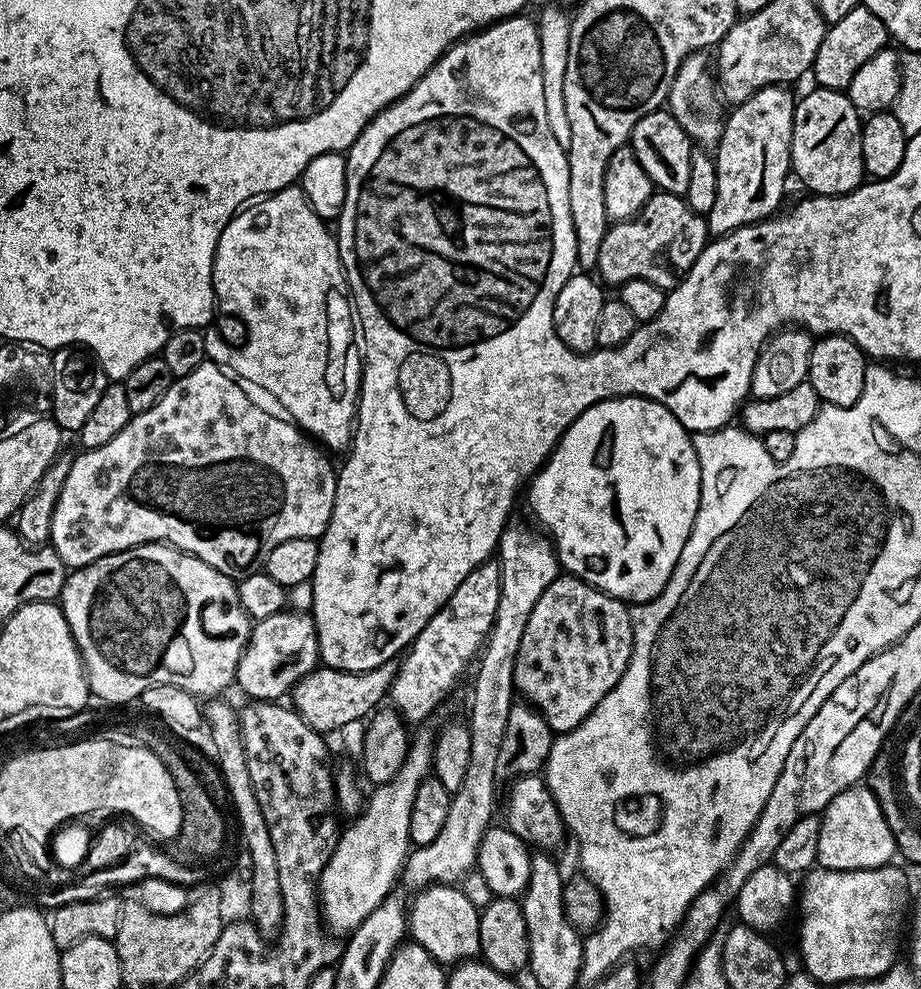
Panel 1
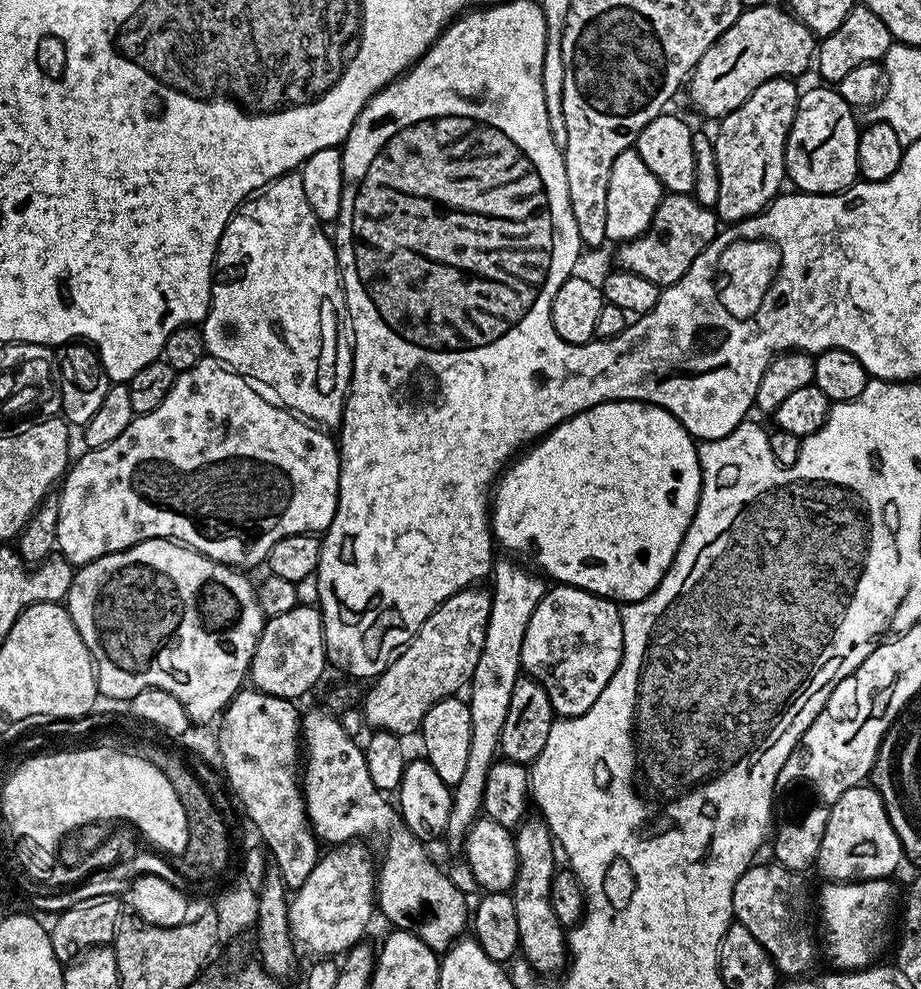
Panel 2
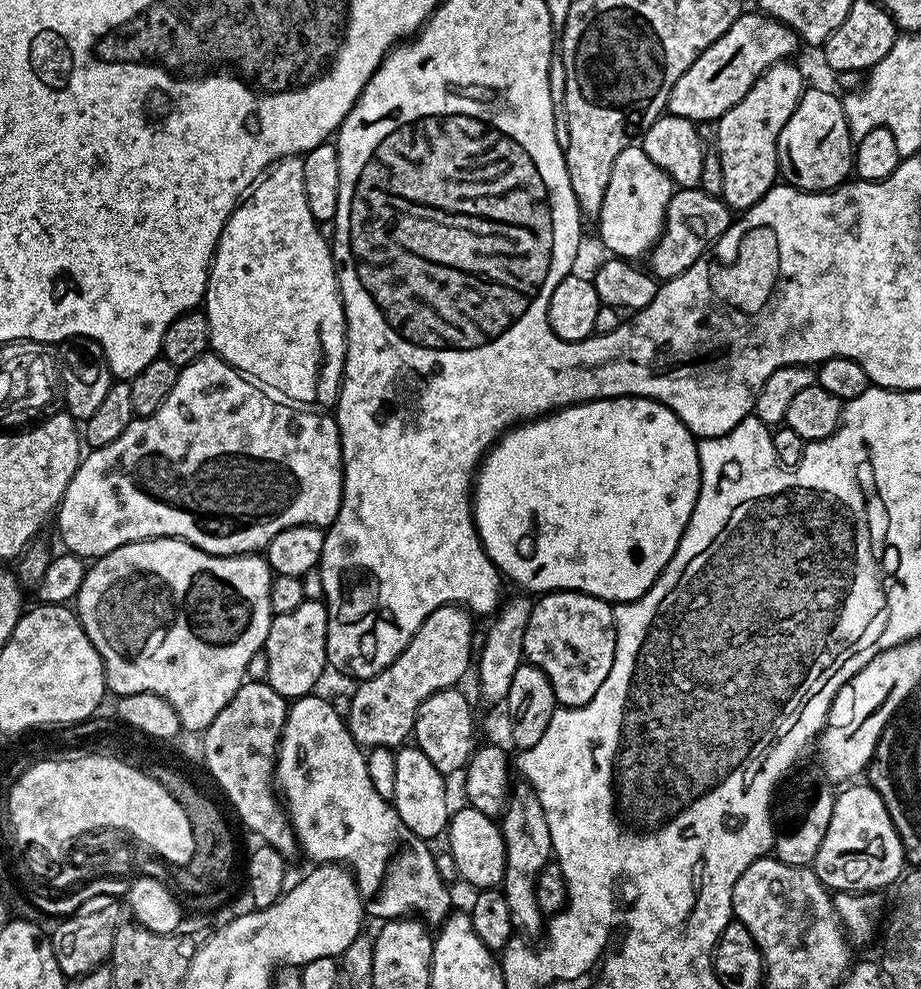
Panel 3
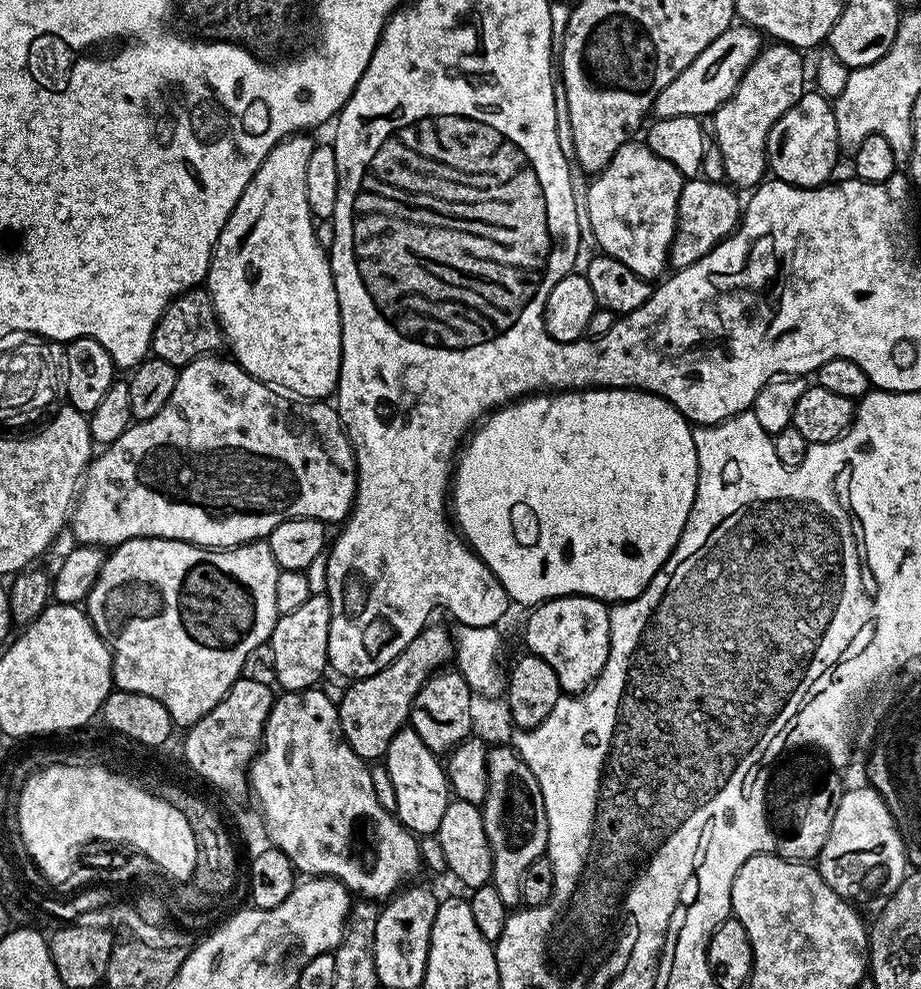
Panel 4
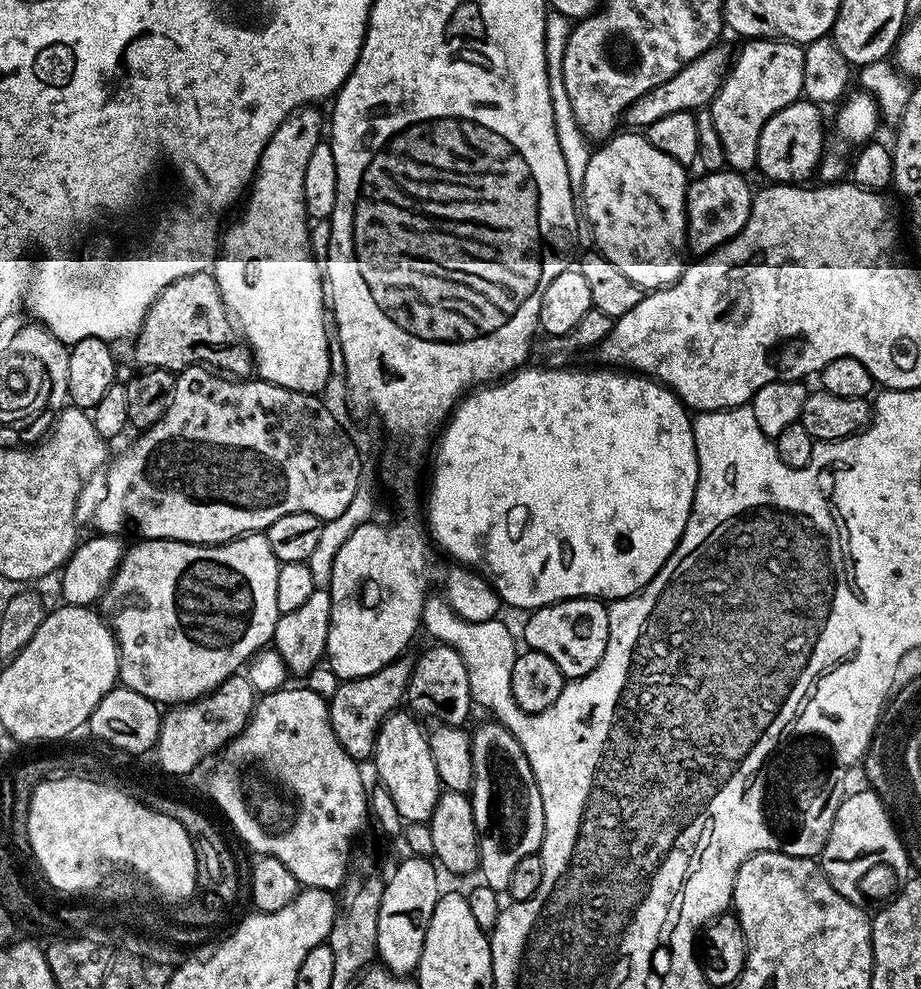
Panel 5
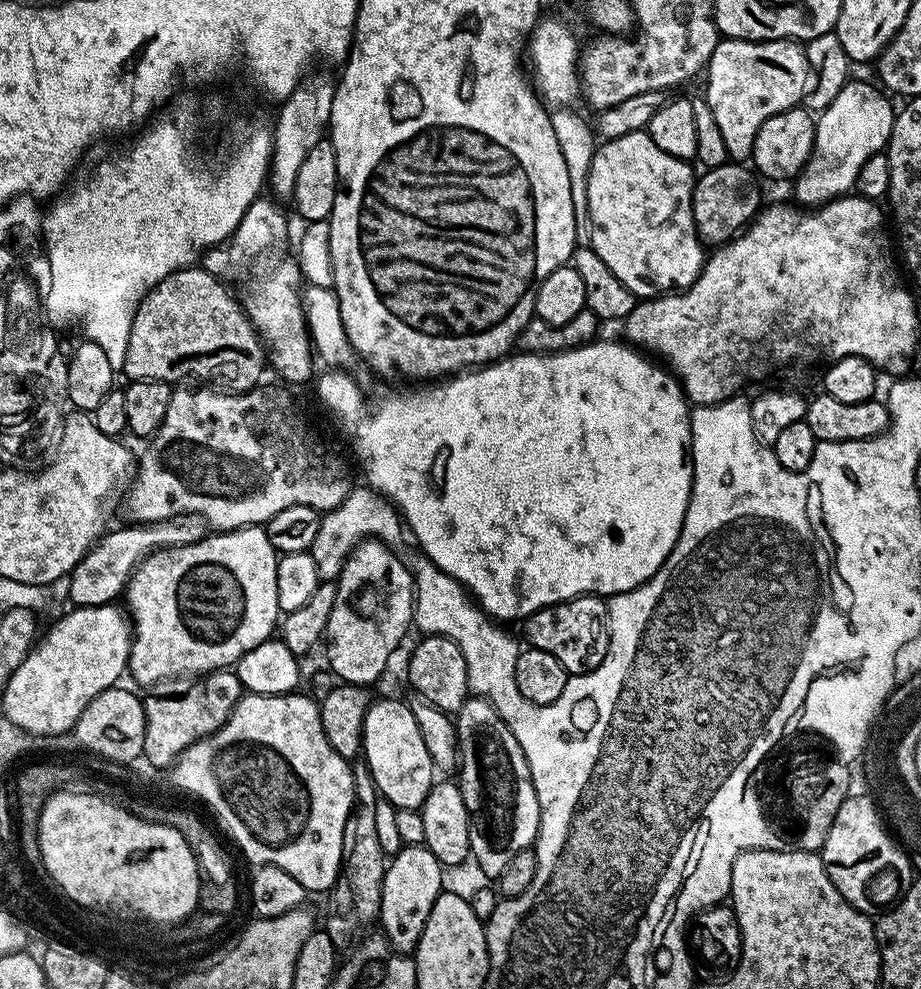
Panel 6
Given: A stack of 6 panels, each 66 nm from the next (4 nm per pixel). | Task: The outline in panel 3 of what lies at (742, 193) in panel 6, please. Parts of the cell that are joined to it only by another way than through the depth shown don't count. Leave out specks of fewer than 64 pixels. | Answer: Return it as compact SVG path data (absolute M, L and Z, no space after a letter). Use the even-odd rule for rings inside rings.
M699 186L676 188L666 206L662 234L646 257L647 267L657 281L673 280L698 262L700 255L708 251L712 243L728 229L729 223L730 209L720 196L712 196Z

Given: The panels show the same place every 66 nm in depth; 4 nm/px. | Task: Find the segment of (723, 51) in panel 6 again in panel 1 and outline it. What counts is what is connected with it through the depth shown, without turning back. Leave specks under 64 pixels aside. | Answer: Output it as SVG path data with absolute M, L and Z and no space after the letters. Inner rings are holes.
M773 86L771 88L760 88L746 102L735 105L727 113L724 121L724 133L720 136L720 142L714 149L714 159L716 161L716 173L718 174L718 198L714 198L714 210L710 210L706 217L708 221L708 230L713 237L719 238L727 236L728 233L738 230L747 224L756 224L759 220L767 220L777 211L780 199L784 196L784 183L790 180L790 169L792 167L792 123L794 122L794 110L796 109L796 100L791 96L789 89L784 86Z

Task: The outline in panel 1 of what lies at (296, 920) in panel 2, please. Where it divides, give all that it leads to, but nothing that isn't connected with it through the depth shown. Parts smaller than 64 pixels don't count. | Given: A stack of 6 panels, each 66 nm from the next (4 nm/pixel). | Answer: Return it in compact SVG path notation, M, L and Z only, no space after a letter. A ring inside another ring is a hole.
M431 731L429 733L420 732L417 736L415 733L414 739L408 746L406 762L402 762L402 770L398 770L398 774L394 774L394 778L390 778L390 782L375 785L369 796L367 793L358 815L353 819L357 820L345 832L343 829L337 835L336 845L322 870L318 885L318 903L323 923L329 933L352 933L367 916L374 914L374 910L387 896L393 895L395 888L392 887L401 879L404 859L410 851L410 810L414 808L414 798L418 795L418 786L422 786L422 782L429 779L432 772L433 743L434 736Z

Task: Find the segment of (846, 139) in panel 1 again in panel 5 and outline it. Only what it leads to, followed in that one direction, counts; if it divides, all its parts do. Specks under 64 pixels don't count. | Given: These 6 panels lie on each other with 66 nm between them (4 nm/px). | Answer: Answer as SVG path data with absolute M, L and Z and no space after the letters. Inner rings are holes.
M801 98L795 100L790 106L786 106L782 110L778 110L778 114L774 114L774 118L770 118L766 122L766 126L762 126L760 137L758 138L758 158L756 159L756 168L765 176L765 181L775 182L778 184L795 184L803 185L811 176L817 175L820 160L824 157L826 151L826 140L824 144L824 116L821 105L812 101Z

